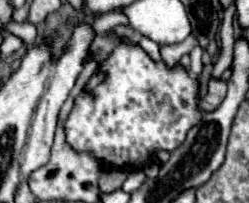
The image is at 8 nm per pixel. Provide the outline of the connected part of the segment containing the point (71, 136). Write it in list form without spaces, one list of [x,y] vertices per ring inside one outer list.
[[[118,44],[98,72],[106,76],[96,88],[84,88],[64,122],[66,144],[84,154],[94,154],[100,164],[126,172],[144,170],[156,152],[174,152],[192,126],[202,118],[198,106],[200,82],[182,64],[174,68],[152,60],[138,44]]]

